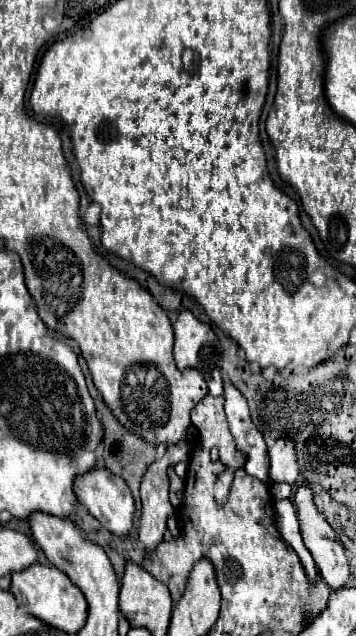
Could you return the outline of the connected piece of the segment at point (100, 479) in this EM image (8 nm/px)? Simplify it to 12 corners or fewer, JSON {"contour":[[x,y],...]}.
{"contour":[[110,470],[78,478],[78,502],[114,536],[134,530],[130,488]]}

